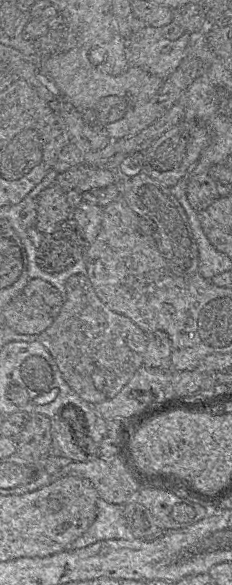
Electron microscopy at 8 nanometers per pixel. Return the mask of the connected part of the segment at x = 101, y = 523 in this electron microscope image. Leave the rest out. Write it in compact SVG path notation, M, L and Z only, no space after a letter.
M98 497L97 516L91 526L68 549L80 549L102 540L137 539L128 528L124 517L124 505L113 504Z

